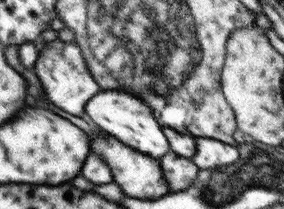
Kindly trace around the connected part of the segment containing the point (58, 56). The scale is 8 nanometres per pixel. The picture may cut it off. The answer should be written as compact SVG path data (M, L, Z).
M56 39L45 44L45 47L38 54L39 58L37 58L35 70L37 70L37 76L41 78L41 84L43 84L45 92L47 92L47 98L57 108L61 108L61 110L65 110L65 112L69 112L73 116L83 116L85 104L88 104L89 100L102 90L93 79L79 45L74 42L67 43Z

